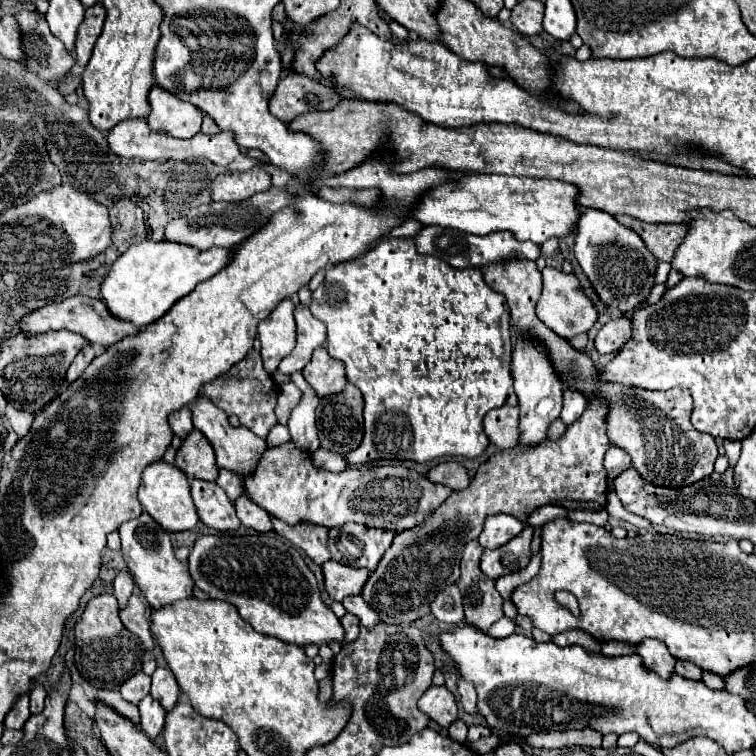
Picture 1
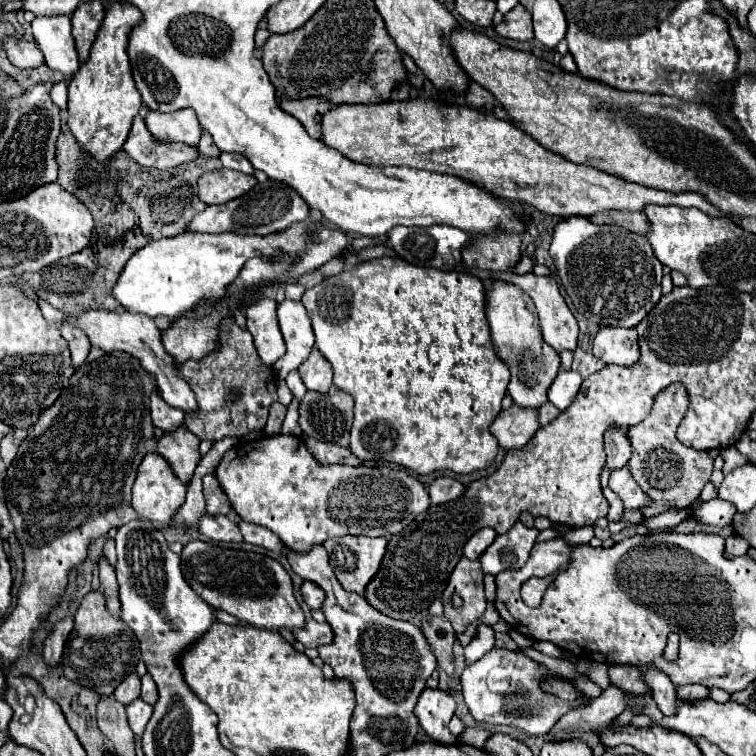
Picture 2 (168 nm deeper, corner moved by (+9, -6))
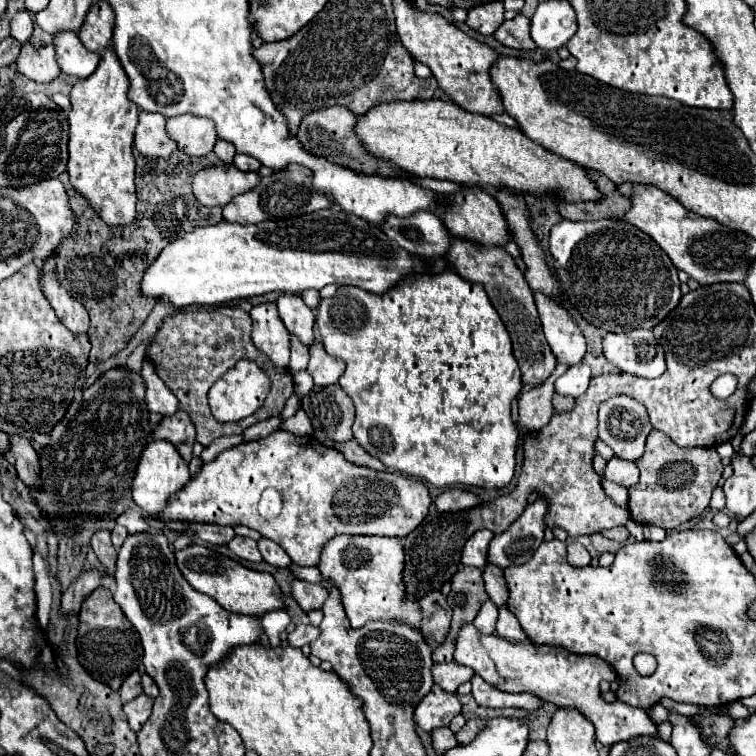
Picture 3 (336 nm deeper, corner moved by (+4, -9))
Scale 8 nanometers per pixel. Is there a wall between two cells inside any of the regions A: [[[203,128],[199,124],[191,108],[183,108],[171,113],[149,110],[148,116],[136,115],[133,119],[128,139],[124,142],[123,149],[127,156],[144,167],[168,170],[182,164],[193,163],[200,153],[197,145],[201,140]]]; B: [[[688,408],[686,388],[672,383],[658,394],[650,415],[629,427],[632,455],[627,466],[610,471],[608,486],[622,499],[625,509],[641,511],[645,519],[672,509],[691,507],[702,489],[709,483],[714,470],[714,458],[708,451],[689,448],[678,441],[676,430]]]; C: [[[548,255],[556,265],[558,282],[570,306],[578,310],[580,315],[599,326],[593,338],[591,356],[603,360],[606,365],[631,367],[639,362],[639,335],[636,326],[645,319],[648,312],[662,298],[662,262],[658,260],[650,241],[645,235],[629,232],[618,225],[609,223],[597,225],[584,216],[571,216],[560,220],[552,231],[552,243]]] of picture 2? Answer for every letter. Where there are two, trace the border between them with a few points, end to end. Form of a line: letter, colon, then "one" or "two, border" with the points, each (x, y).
A: two, border (145, 118), (144, 123), (147, 129), (156, 138), (168, 141), (182, 141), (196, 147)
B: two, border (627, 465), (630, 475), (650, 500), (641, 510)
C: two, border (599, 327), (617, 326), (635, 327)

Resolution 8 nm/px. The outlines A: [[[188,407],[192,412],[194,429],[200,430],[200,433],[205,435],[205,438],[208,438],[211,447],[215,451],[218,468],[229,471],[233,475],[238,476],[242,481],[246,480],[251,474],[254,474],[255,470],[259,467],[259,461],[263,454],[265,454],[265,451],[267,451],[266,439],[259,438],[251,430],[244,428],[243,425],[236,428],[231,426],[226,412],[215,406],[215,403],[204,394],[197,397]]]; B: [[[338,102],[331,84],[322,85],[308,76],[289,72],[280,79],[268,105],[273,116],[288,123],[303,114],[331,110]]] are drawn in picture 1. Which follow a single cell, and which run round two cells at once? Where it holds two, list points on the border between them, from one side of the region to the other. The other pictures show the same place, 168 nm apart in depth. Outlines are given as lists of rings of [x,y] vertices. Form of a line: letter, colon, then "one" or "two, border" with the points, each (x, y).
A: one
B: one

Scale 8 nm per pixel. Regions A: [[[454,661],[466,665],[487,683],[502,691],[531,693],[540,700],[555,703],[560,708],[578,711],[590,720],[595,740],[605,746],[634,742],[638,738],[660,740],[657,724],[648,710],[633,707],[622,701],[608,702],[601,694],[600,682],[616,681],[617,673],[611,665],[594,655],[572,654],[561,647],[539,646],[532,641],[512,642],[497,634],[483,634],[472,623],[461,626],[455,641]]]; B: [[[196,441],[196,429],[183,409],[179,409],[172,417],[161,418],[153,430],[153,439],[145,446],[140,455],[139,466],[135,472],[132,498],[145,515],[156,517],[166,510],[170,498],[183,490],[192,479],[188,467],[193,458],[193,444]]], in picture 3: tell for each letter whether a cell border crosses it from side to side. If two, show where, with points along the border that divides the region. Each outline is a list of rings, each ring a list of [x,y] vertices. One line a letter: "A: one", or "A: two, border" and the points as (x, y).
A: one
B: two, border (153, 439), (168, 441), (187, 464)

